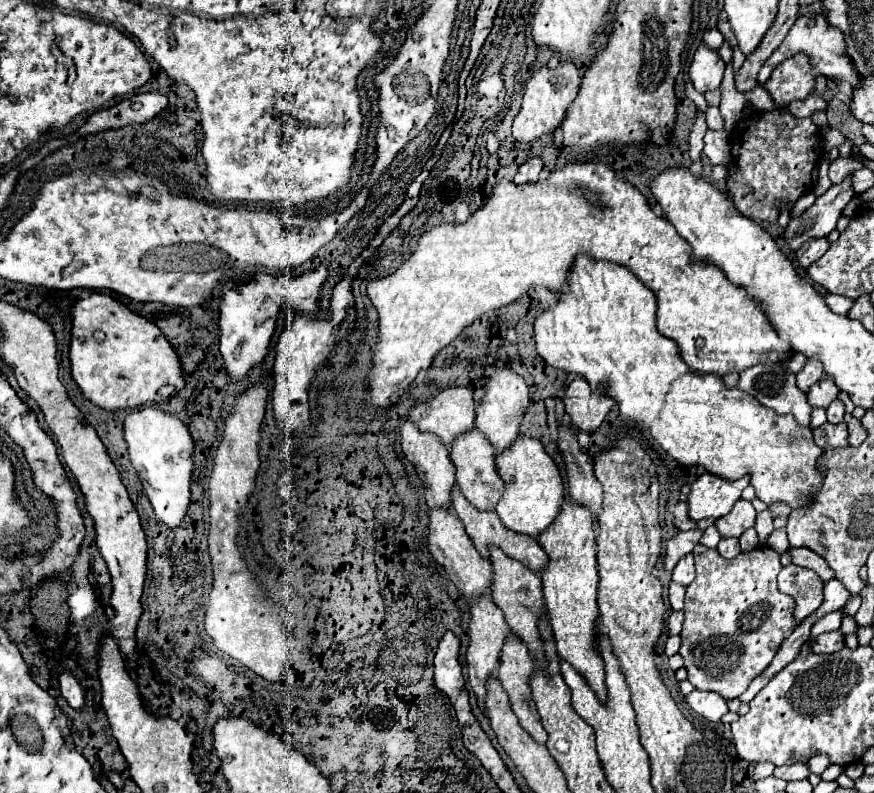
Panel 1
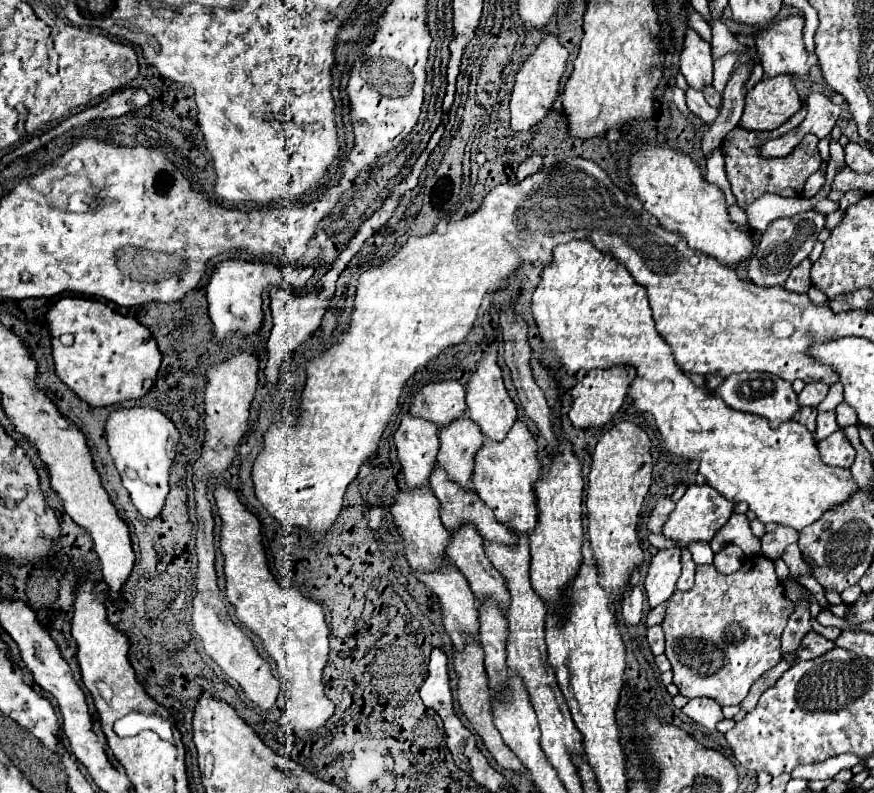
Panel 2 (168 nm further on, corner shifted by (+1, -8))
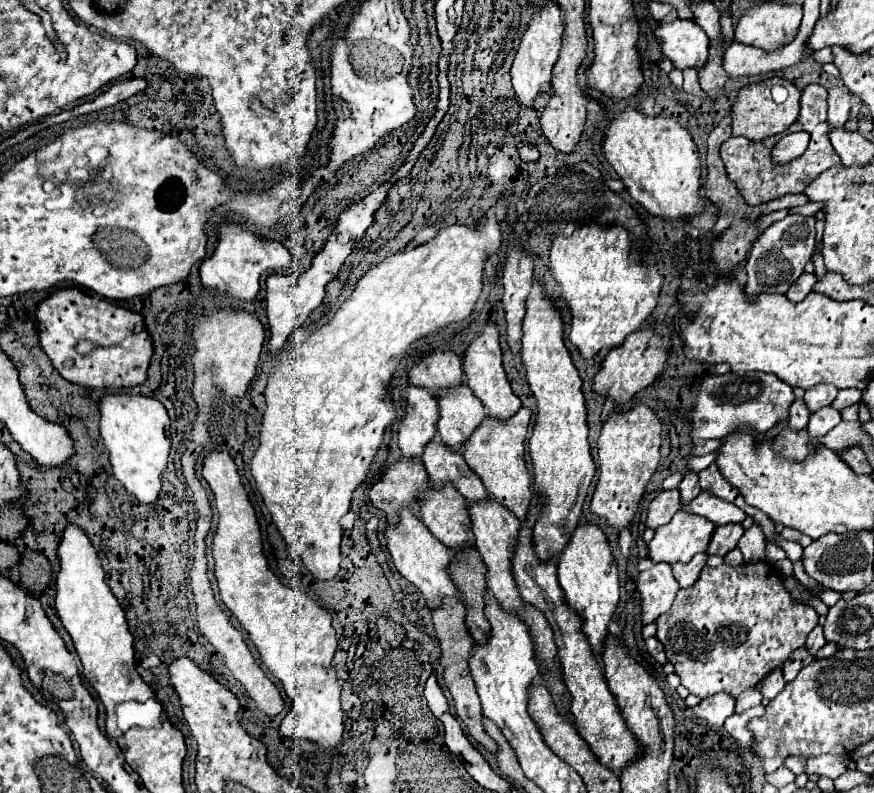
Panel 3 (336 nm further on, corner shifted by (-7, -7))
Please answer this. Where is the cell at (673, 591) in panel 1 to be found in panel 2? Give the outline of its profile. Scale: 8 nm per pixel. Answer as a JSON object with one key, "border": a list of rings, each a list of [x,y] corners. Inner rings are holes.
{"border":[[[669,600],[667,602],[663,602],[663,604],[659,604],[657,608],[653,608],[651,612],[649,612],[649,616],[647,616],[647,626],[655,626],[655,624],[661,624],[663,620],[665,620],[665,612],[667,612],[667,604],[669,604]]]}

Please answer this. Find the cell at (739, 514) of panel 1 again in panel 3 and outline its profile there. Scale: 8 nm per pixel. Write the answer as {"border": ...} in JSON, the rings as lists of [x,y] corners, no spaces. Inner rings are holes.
{"border":[[[721,525],[715,527],[709,547],[707,547],[707,555],[719,555],[725,557],[729,551],[733,551],[741,539],[741,535],[745,533],[745,529],[741,525]]]}

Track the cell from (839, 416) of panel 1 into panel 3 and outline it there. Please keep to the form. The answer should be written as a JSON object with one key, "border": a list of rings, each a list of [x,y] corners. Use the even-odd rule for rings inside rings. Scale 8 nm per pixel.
{"border":[[[823,407],[823,409],[815,411],[815,413],[811,413],[811,419],[809,419],[807,429],[809,429],[809,433],[813,437],[819,437],[819,435],[829,433],[839,421],[841,421],[841,413],[837,409]]]}

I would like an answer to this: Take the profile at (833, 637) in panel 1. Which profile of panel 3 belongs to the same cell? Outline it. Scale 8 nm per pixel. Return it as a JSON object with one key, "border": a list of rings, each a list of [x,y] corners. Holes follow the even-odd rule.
{"border":[[[817,625],[817,627],[809,633],[805,647],[807,647],[807,651],[809,651],[811,655],[815,655],[815,653],[825,645],[825,643],[827,643],[827,641],[825,641],[825,637],[823,637],[823,627]]]}

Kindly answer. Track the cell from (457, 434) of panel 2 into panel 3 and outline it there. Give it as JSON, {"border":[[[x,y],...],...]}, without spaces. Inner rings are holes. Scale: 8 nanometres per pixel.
{"border":[[[461,383],[457,391],[441,391],[437,403],[437,431],[441,441],[451,449],[463,449],[463,441],[477,429],[477,423],[487,417],[481,401],[465,383]]]}

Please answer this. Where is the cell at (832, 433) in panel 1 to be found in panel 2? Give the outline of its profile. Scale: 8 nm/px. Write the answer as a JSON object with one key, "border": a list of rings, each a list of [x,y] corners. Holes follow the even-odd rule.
{"border":[[[841,430],[833,432],[825,440],[819,440],[817,448],[821,452],[821,460],[829,466],[851,468],[851,464],[855,460],[855,450],[853,450],[853,446],[849,444],[849,440],[845,438],[845,434]]]}

